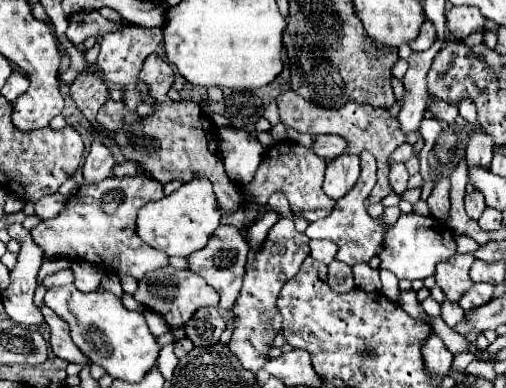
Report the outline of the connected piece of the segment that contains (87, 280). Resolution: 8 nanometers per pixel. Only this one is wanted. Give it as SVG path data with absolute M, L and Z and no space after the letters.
M73 262L71 270L75 274L75 288L81 292L91 292L97 290L103 278L103 270L99 270L95 264L87 264L87 262Z

